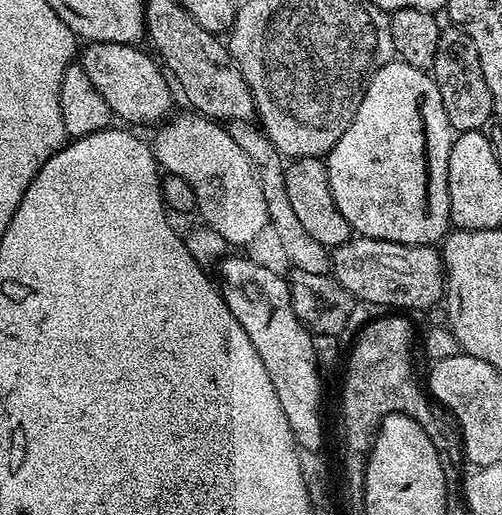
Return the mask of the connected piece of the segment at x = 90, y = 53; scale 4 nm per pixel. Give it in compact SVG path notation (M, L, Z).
M89 42L85 47L88 48L85 51L83 48L79 52L78 66L84 70L86 77L90 77L90 81L94 81L94 87L98 89L98 93L102 93L106 105L110 105L112 114L117 120L159 124L169 118L173 110L171 109L173 88L170 86L169 76L151 54L148 56L146 52L139 51L141 49L139 46L131 43Z

